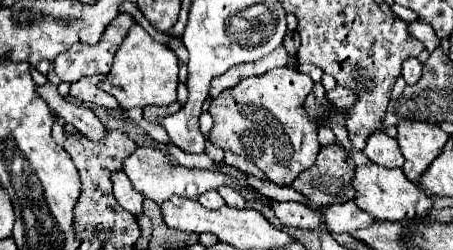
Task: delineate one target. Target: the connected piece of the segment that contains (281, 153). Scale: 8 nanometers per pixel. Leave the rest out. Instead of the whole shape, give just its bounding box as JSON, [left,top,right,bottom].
[209,66,321,186]

